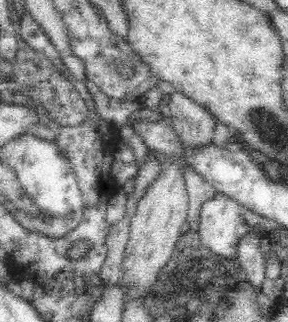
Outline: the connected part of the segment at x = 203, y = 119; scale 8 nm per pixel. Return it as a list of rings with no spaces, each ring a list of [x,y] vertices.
[[[175,91],[170,94],[169,108],[172,126],[188,146],[211,143],[217,119],[208,106]]]

